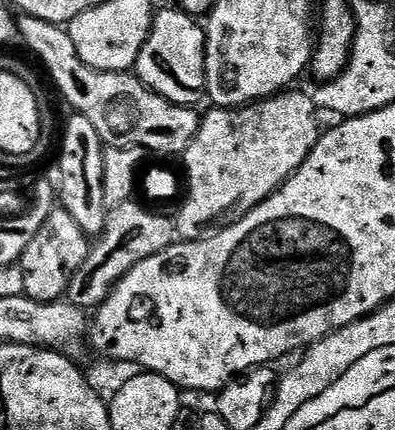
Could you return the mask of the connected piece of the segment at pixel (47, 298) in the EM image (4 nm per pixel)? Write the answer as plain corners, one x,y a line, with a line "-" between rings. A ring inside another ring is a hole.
59,206
53,208
50,218
42,222
42,230
34,234
34,242
26,246
26,250
20,256
18,267
22,270
22,278
26,278
24,295
31,300
37,300
39,304
50,304
59,301
67,293
74,274
86,262
90,237
70,218
70,214

